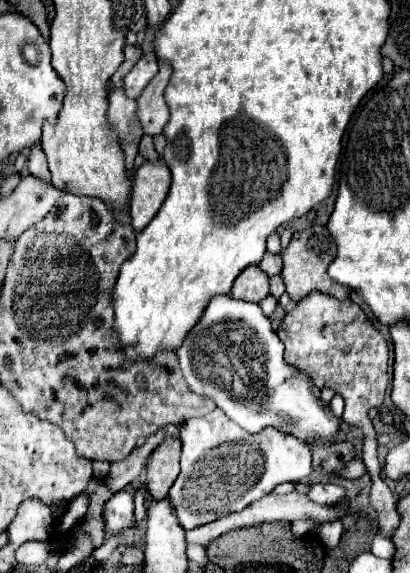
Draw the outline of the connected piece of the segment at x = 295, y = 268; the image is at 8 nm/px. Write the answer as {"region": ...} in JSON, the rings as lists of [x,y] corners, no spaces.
{"region":[[[312,226],[304,232],[296,232],[292,236],[292,242],[290,246],[282,252],[282,260],[284,260],[284,268],[282,268],[282,278],[284,278],[284,284],[286,284],[286,292],[290,294],[290,298],[294,302],[300,302],[302,298],[306,298],[310,292],[318,290],[318,292],[324,292],[328,296],[334,296],[338,300],[346,300],[350,296],[352,290],[348,290],[346,286],[334,282],[332,278],[328,278],[328,266],[330,262],[334,260],[336,256],[336,242],[334,238],[330,236],[328,228],[326,226]]]}

